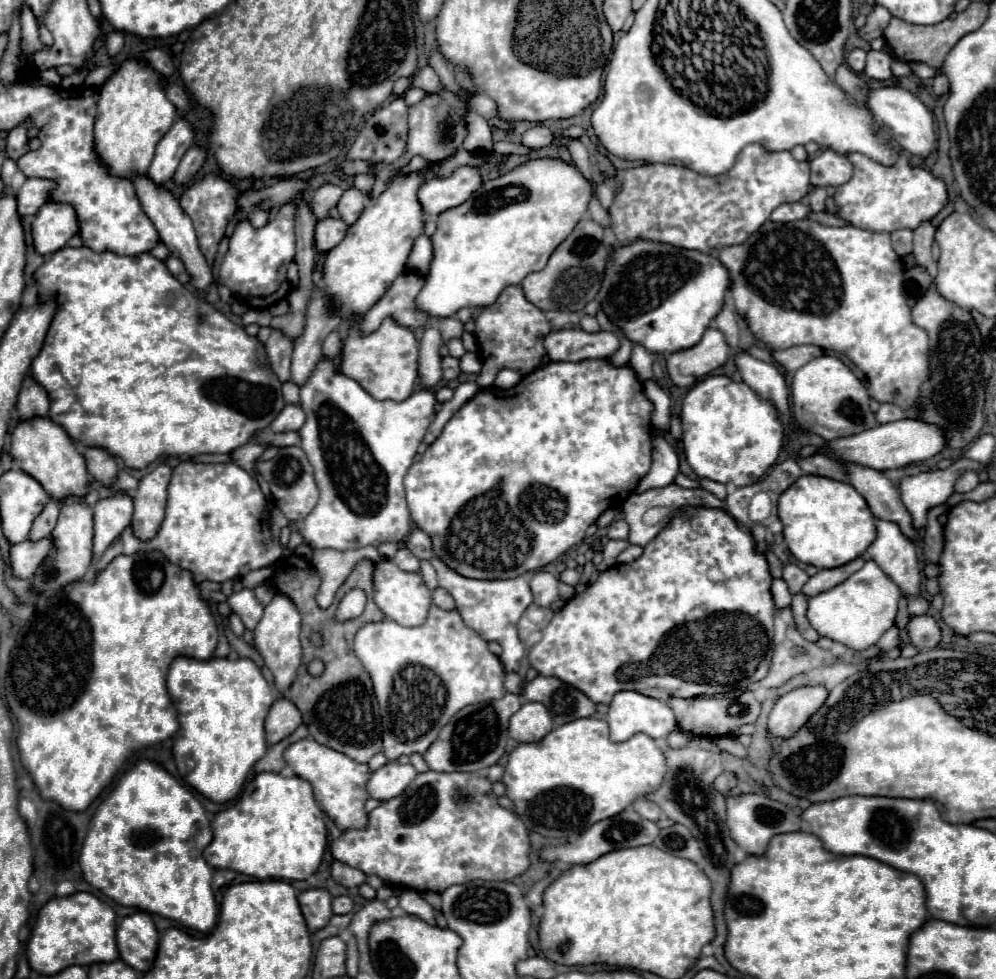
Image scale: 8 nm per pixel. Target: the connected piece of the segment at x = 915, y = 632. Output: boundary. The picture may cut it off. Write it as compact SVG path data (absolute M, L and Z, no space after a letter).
M914 616L908 624L908 636L916 648L932 650L940 642L940 628L932 616Z

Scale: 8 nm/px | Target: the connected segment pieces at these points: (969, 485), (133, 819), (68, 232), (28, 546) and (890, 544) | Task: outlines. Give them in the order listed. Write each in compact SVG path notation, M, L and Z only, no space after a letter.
M966 470L966 472L962 472L960 478L956 480L954 490L956 490L956 492L968 492L968 490L972 490L978 483L978 474L976 474L974 470Z
M140 760L136 762L130 770L126 770L122 774L122 778L118 780L116 788L102 800L102 804L96 808L92 820L90 820L90 828L88 828L88 834L86 834L86 840L84 840L84 846L82 846L82 852L80 852L80 868L82 868L82 874L84 874L84 880L98 888L100 892L104 892L106 896L110 896L114 902L122 904L122 906L132 906L132 908L138 908L138 910L146 910L146 912L152 912L152 914L160 914L160 916L166 916L170 920L176 920L176 922L182 922L186 928L190 930L198 930L198 932L210 932L216 924L216 916L218 916L218 906L216 906L216 900L214 900L214 892L212 892L212 868L206 864L206 860L202 858L202 852L204 848L210 844L212 840L212 830L210 830L210 818L206 814L206 810L202 808L202 804L192 796L192 792L188 792L182 784L178 784L178 780L168 774L162 766L150 762L150 760Z
M46 202L32 222L36 252L42 256L54 254L56 250L64 248L68 240L78 234L78 230L78 214L74 212L72 204Z
M42 538L38 542L24 540L22 544L14 544L10 550L10 560L12 560L12 572L18 578L32 578L34 572L42 566L42 560L54 552L54 540Z
M876 520L876 530L878 536L866 550L866 556L874 560L904 594L916 594L920 586L920 566L914 544L902 534L898 524L890 520Z

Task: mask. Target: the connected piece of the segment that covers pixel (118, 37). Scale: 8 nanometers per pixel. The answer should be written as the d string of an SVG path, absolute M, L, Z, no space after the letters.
M110 31L106 34L106 43L105 46L108 50L108 53L113 57L118 55L124 44L124 33L120 31Z

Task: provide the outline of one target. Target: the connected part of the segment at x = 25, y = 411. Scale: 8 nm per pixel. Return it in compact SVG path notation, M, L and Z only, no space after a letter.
M30 374L22 382L16 412L20 420L34 418L34 416L48 416L50 412L50 396L46 388L42 388Z

